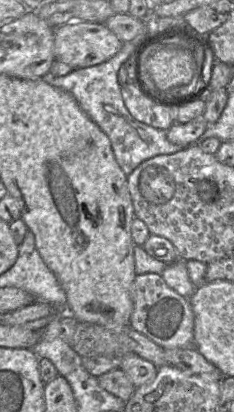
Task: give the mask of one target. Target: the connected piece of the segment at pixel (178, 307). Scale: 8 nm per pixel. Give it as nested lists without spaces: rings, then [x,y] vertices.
[[[160,274],[136,275],[131,286],[133,310],[129,326],[163,349],[194,347],[194,314],[189,298],[170,288]]]

